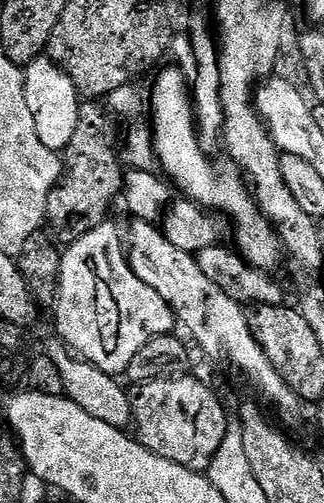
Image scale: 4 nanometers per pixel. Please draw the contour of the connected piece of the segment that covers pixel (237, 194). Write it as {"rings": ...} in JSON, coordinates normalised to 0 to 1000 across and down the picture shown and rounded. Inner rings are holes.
{"rings":[[[506,149],[488,155],[469,177],[463,262],[491,334],[506,334],[519,342],[515,358],[543,376],[568,376],[565,390],[602,400],[620,416],[664,419],[670,425],[694,423],[728,453],[722,487],[741,509],[787,535],[840,539],[870,519],[870,489],[852,457],[790,410],[790,394],[781,392],[756,354],[716,332],[664,336],[654,330],[657,314],[623,300],[608,272],[583,171],[559,151],[540,151]]]}

